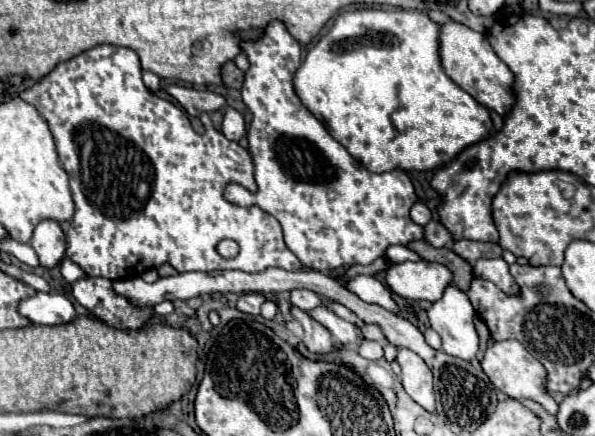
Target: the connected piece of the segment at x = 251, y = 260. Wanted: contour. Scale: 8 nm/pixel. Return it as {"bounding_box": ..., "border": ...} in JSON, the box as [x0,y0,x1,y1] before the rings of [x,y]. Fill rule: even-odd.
{"bounding_box":[21,46,303,280],"border":[[[95,46],[67,62],[61,62],[51,74],[47,74],[41,82],[37,82],[35,86],[27,88],[21,92],[21,98],[29,104],[33,104],[37,108],[37,112],[47,120],[49,124],[49,130],[55,138],[55,144],[57,144],[57,154],[59,154],[59,160],[65,168],[65,172],[69,174],[69,184],[71,184],[71,194],[73,194],[73,200],[75,200],[75,214],[73,214],[73,220],[71,220],[71,226],[67,230],[67,252],[65,256],[71,258],[71,262],[79,264],[79,268],[83,268],[83,272],[87,276],[103,276],[103,278],[109,278],[109,280],[123,280],[123,278],[135,278],[135,276],[141,276],[145,270],[149,268],[157,268],[165,262],[169,262],[177,272],[193,272],[193,270],[201,270],[201,272],[219,272],[219,270],[243,270],[243,272],[261,272],[265,268],[283,268],[283,270],[299,270],[303,268],[303,264],[299,262],[299,258],[285,246],[283,242],[283,232],[281,232],[281,224],[277,222],[277,218],[273,218],[271,214],[263,212],[259,206],[249,206],[247,210],[243,208],[233,208],[229,202],[225,202],[223,198],[223,186],[227,182],[241,182],[247,190],[251,192],[257,192],[257,184],[255,184],[255,178],[253,178],[253,164],[251,164],[251,156],[249,152],[239,146],[237,142],[231,142],[227,140],[221,132],[217,132],[209,120],[207,114],[203,114],[203,126],[205,126],[205,132],[203,134],[197,134],[193,128],[191,128],[191,122],[187,118],[187,114],[163,100],[163,98],[157,98],[155,94],[151,94],[143,80],[141,80],[141,64],[139,64],[139,58],[137,54],[131,50],[131,48],[113,48],[113,46]],[[221,238],[231,238],[239,244],[239,254],[233,258],[233,260],[223,260],[215,246]]]}

